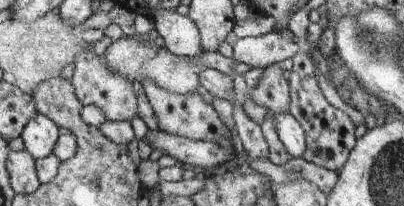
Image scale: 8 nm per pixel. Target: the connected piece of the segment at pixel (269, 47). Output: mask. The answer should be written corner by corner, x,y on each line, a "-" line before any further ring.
273,30
257,37
239,38
233,45
233,59
248,64
251,69
265,69
286,58
293,59
302,46

